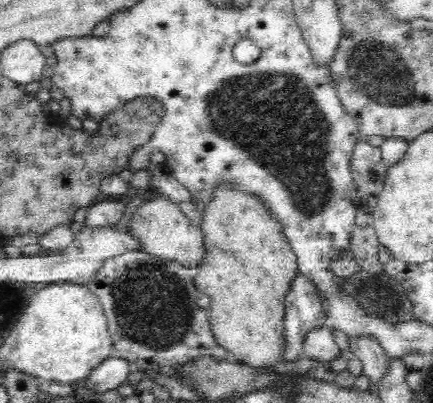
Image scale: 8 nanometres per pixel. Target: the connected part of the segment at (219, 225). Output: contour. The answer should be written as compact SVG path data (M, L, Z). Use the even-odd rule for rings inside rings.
M217 180L209 194L211 197L205 203L202 216L197 221L203 252L192 270L194 287L201 294L211 297L208 308L210 328L218 343L245 365L272 365L282 349L284 300L295 278L301 275L297 255L283 231L283 223L275 217L271 207L267 207L267 203L258 194L246 192L230 180Z

